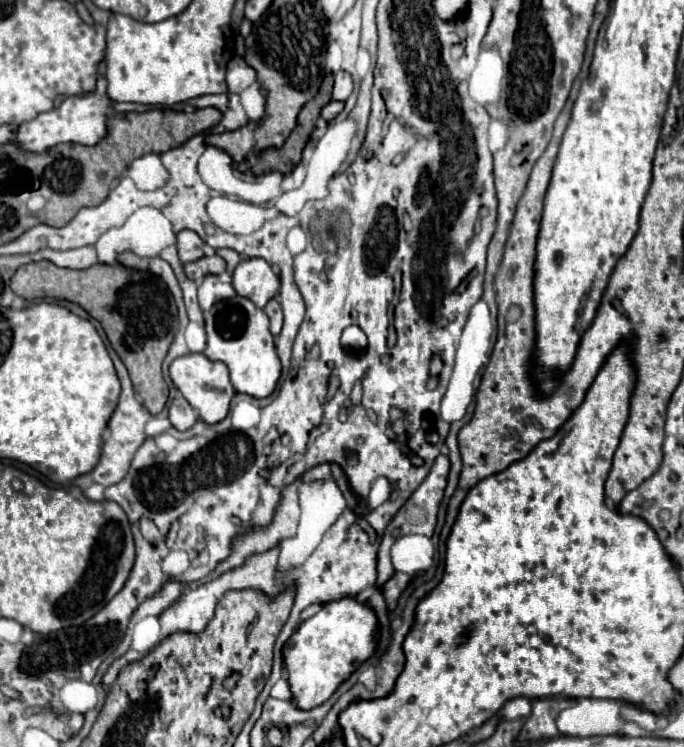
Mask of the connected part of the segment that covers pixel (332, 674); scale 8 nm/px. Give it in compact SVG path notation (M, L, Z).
M351 596L325 604L315 616L305 620L283 648L289 686L299 708L311 710L327 702L333 692L357 670L377 646L377 616L367 602L357 602Z

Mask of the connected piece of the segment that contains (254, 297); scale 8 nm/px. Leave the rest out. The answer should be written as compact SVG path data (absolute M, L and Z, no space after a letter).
M263 258L243 260L233 272L235 292L249 298L259 308L263 308L279 292L279 284L277 274Z

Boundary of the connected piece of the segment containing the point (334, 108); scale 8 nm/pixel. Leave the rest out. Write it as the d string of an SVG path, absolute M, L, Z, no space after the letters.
M331 100L329 104L325 104L325 108L321 108L321 118L331 122L339 112L343 110L343 102L337 102L337 100Z

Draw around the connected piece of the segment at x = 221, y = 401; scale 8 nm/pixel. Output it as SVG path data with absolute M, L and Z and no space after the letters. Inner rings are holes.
M187 354L171 362L169 376L173 384L181 390L181 394L187 398L187 402L197 410L203 422L217 424L227 416L229 402L235 396L235 390L229 382L229 370L223 362L213 362L205 354Z

